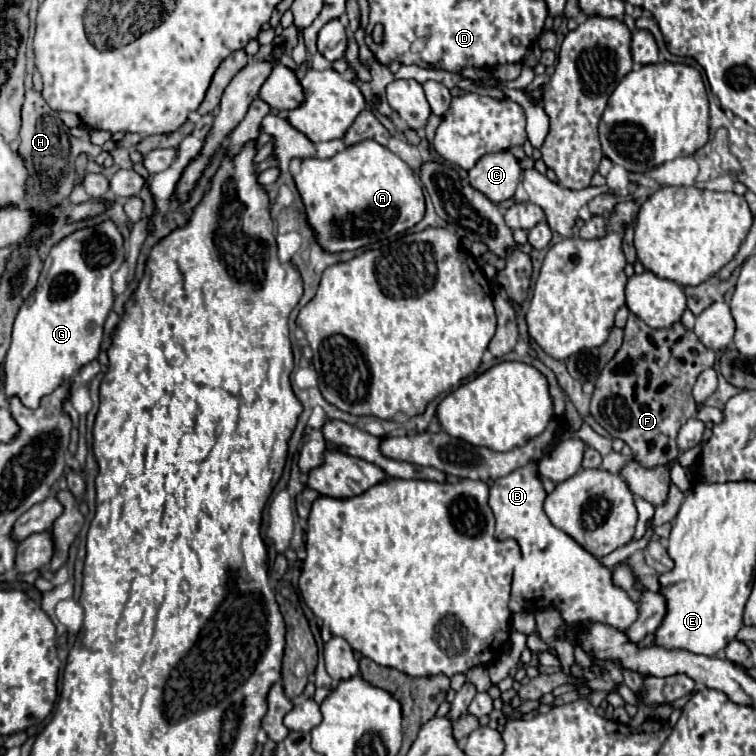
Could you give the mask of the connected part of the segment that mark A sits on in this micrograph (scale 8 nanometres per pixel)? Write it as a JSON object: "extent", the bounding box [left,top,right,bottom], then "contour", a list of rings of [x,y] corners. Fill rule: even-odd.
{"extent":[294,140,424,254],"contour":[[[364,140],[354,146],[344,148],[332,158],[306,158],[302,160],[302,170],[294,176],[296,188],[300,192],[306,220],[314,228],[316,240],[324,252],[336,254],[344,250],[368,248],[384,238],[402,234],[416,226],[424,218],[424,194],[422,186],[416,182],[414,170],[386,146],[380,146],[374,140]]]}

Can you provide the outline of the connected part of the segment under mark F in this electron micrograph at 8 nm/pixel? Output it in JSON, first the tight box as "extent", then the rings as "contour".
{"extent":[590,314,716,468],"contour":[[[630,314],[624,328],[624,344],[596,380],[590,414],[612,438],[620,438],[630,446],[638,464],[644,468],[664,466],[678,456],[676,434],[680,426],[696,414],[692,386],[698,374],[712,368],[714,362],[716,354],[682,324],[652,330]]]}

